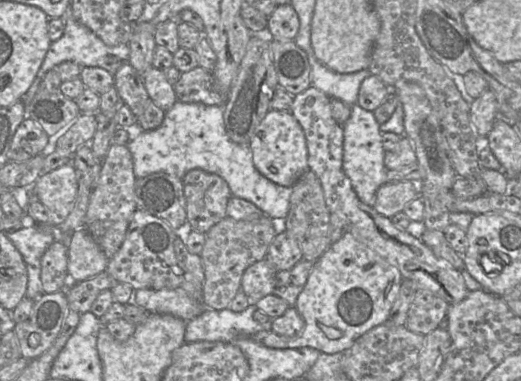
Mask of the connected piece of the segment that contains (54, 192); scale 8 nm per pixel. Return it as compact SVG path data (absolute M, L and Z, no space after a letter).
M71 162L67 163L42 173L29 190L48 210L49 222L38 224L58 226L74 207L78 193L77 172Z

